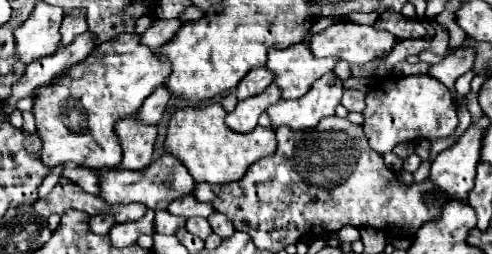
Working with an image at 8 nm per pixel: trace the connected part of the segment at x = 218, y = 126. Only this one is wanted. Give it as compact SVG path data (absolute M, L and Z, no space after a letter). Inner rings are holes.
M216 102L198 108L190 108L190 106L180 108L170 118L164 150L176 156L188 168L188 172L196 182L226 184L240 180L250 164L276 150L276 138L272 128L256 126L248 134L240 134L224 124L224 116L226 116L224 108Z

